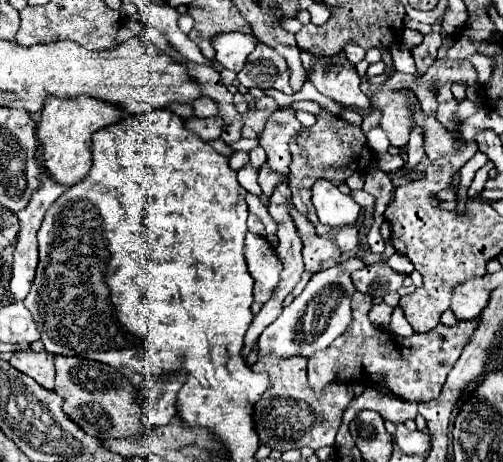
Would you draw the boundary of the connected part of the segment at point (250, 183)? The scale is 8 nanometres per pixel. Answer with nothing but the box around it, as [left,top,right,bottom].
[237,163,268,206]

